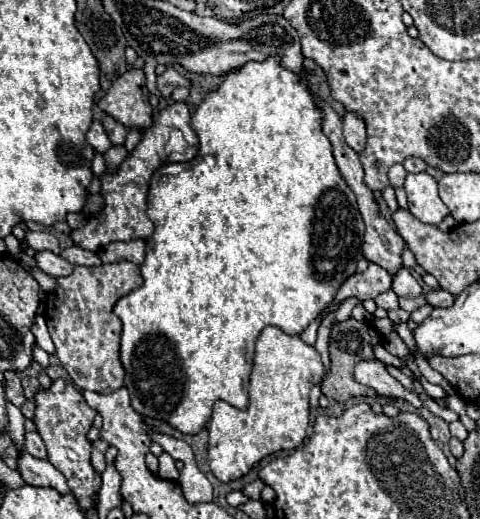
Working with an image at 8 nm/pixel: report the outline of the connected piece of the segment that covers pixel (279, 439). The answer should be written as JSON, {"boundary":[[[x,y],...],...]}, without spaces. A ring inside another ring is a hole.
{"boundary":[[[267,325],[255,347],[255,363],[251,373],[251,389],[249,389],[249,407],[237,409],[225,401],[215,401],[213,415],[209,419],[209,467],[219,481],[233,481],[245,475],[257,461],[281,450],[294,450],[303,443],[307,423],[309,423],[311,387],[321,383],[325,375],[325,367],[321,363],[321,355],[315,347],[307,345],[299,335],[287,335],[275,325]]]}

